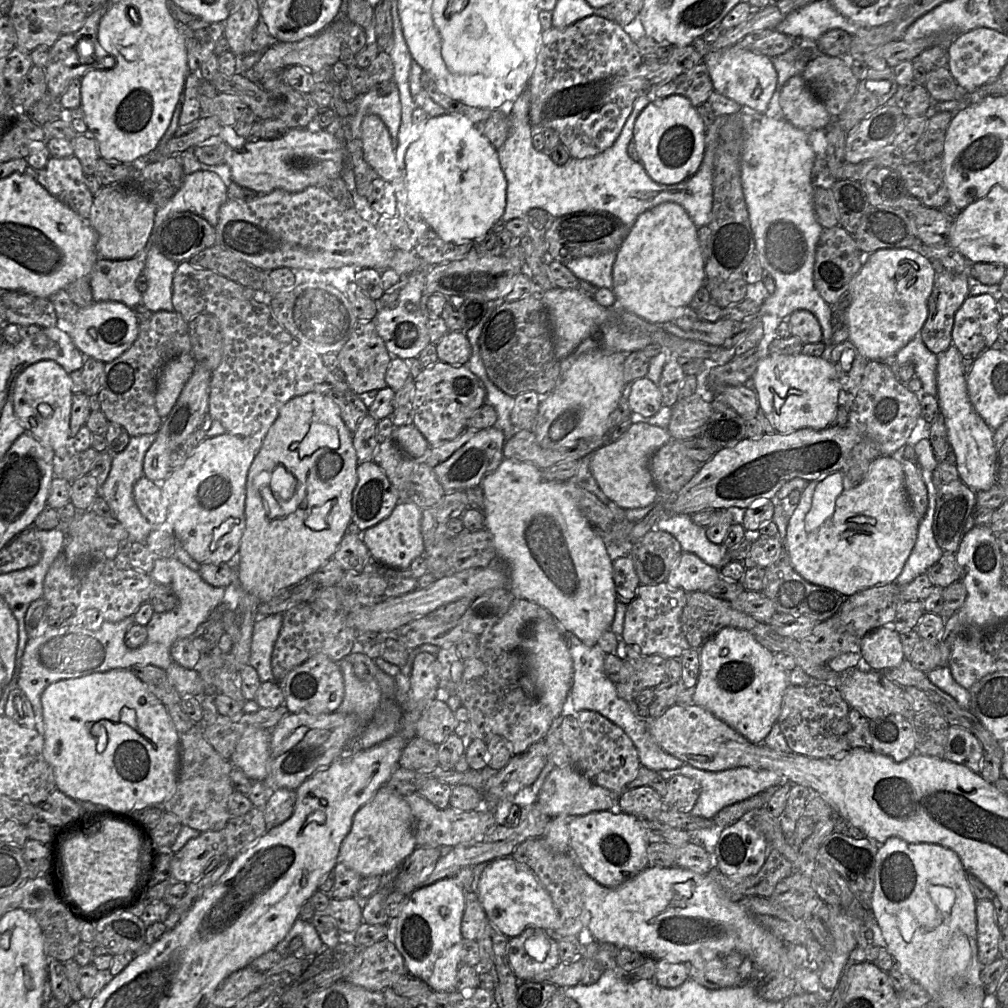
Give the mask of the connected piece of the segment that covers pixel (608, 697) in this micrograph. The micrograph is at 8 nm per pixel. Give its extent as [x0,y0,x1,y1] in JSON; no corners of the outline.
[562,632,631,723]

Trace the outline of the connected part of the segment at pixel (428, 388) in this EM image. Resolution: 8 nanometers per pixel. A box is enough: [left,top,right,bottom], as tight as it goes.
[411,360,486,445]

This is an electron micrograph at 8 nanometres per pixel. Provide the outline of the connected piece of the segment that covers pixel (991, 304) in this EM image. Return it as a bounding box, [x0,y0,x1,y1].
[952,294,1002,358]

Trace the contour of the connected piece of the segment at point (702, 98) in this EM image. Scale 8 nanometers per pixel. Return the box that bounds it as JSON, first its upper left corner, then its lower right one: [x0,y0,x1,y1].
[645,62,713,107]

